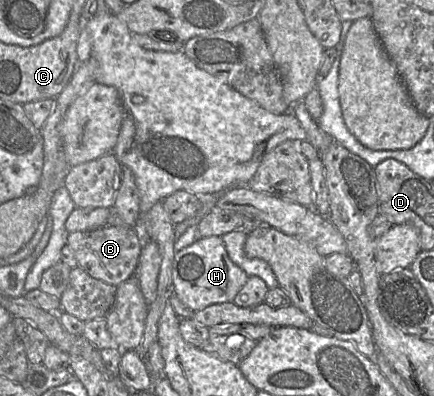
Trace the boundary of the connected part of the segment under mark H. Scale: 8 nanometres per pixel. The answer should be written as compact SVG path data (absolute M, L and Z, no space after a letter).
M221 236L202 237L175 253L172 280L174 293L194 312L213 304L233 302L249 276L228 256Z

